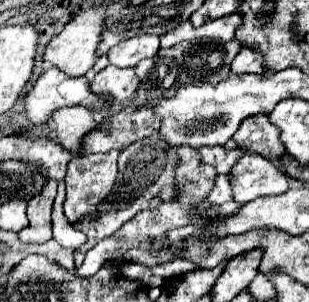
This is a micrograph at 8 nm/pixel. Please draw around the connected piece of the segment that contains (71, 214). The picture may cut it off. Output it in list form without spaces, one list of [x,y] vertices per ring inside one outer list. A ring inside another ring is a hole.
[[[117,150],[105,152],[105,154],[93,154],[93,156],[79,156],[69,162],[69,170],[65,176],[67,184],[67,196],[63,202],[65,216],[71,224],[79,222],[81,218],[97,218],[97,206],[101,206],[107,196],[113,192],[113,184],[117,178]]]

